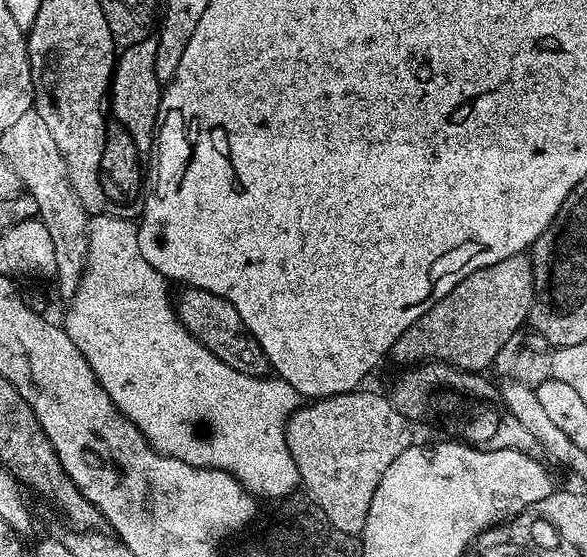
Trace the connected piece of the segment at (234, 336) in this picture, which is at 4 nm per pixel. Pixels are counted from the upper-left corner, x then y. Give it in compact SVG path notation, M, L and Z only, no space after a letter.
M184 286L181 294L174 298L174 309L180 323L199 340L218 360L230 364L243 374L264 376L269 373L268 358L262 352L258 340L242 324L242 316L222 296L214 296L214 292L206 292L198 286Z

